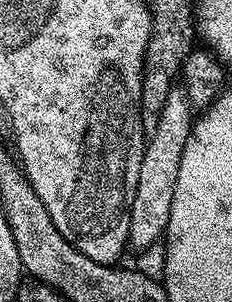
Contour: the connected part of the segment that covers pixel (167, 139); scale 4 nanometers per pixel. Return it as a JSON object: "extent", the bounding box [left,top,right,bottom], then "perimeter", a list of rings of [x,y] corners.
{"extent":[129,86,193,249],"perimeter":[[[175,86],[165,100],[165,109],[157,121],[153,136],[145,139],[141,157],[141,173],[137,173],[137,193],[131,202],[129,243],[132,248],[142,249],[160,240],[167,230],[169,209],[173,209],[173,189],[177,185],[177,172],[181,170],[181,153],[185,153],[185,141],[191,136],[193,108],[182,86]]]}

